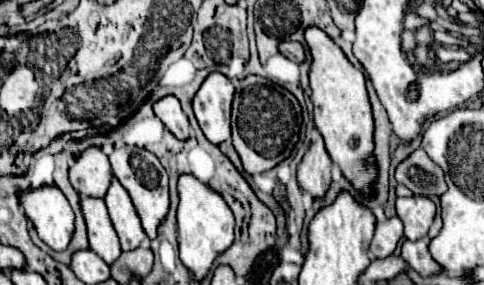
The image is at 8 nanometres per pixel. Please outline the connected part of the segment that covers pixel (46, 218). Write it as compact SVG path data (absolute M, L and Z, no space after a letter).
M56 185L42 187L22 193L20 201L38 237L52 251L64 251L74 235L74 211L64 193Z

